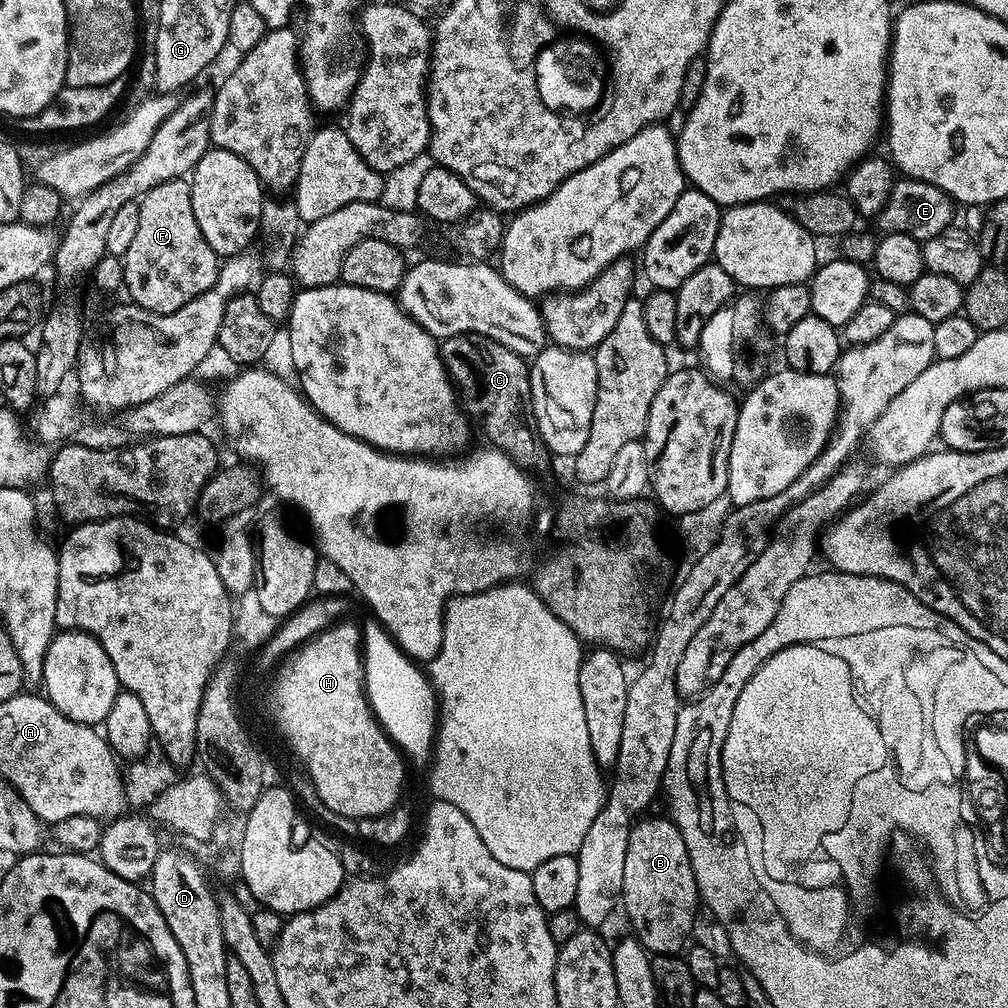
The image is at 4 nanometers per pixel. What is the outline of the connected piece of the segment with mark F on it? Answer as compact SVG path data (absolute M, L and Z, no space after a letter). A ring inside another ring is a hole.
M187 179L162 182L140 196L138 203L138 231L122 257L122 284L128 287L131 303L170 314L214 287L221 261L210 250L210 242L202 238L198 218L194 218L192 185Z

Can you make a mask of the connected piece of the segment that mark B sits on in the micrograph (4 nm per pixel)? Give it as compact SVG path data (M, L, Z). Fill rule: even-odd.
M660 816L644 819L637 819L629 830L621 888L622 909L624 908L633 930L636 931L633 932L635 939L639 940L643 948L647 948L652 954L676 954L689 943L688 935L696 924L696 907L699 909L702 904L700 891L696 885L694 870L690 866L686 842L682 842L682 834L675 824L671 819L664 817L663 820Z

